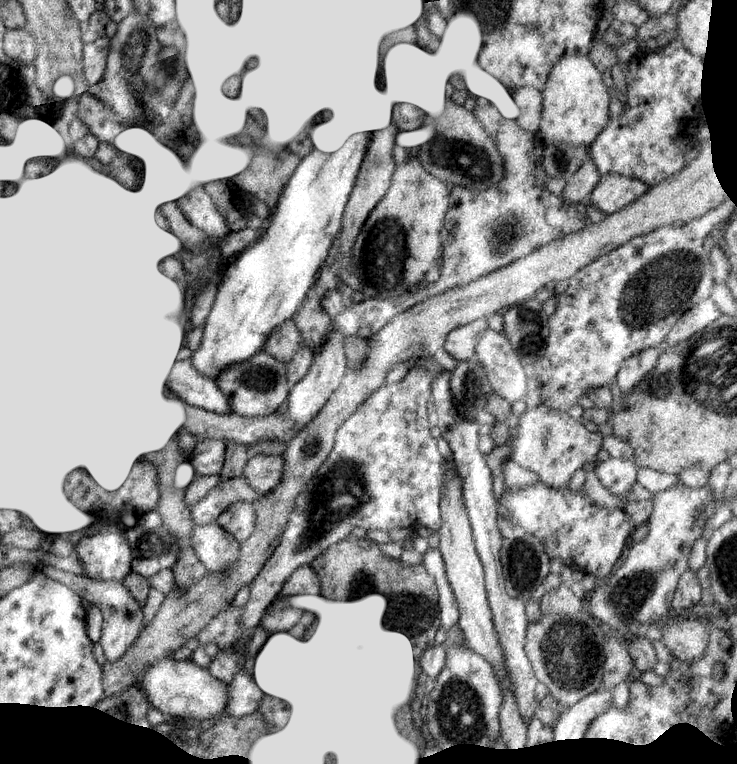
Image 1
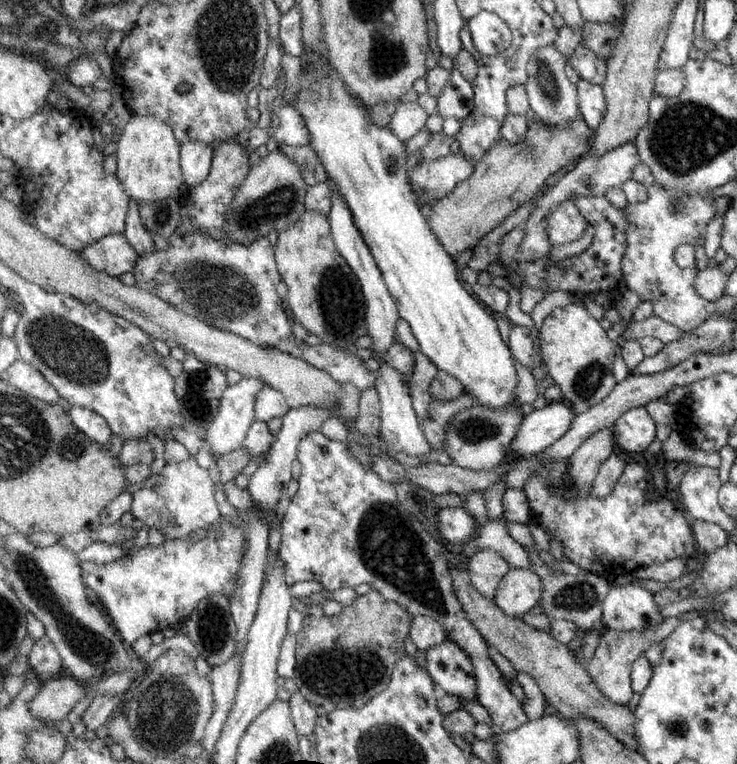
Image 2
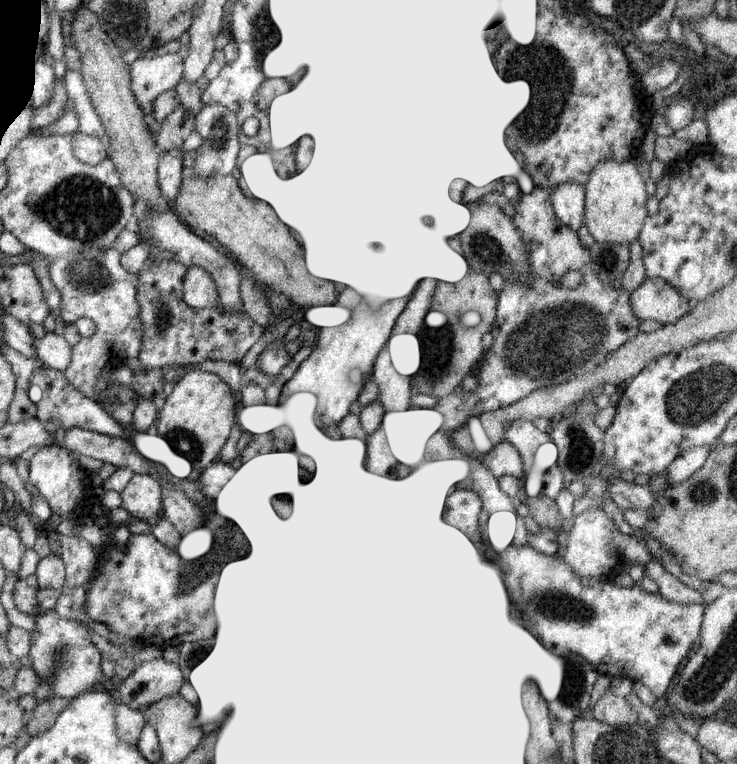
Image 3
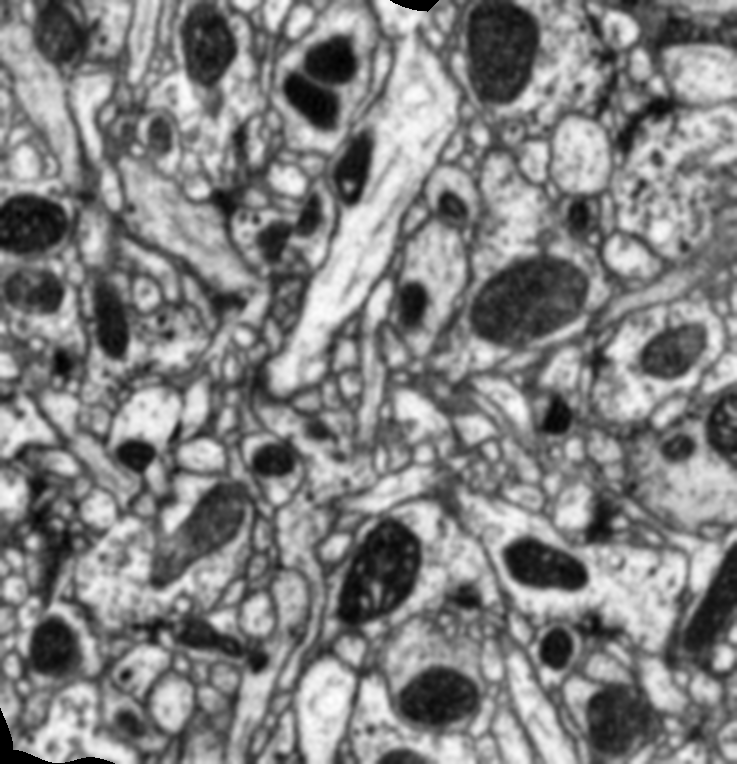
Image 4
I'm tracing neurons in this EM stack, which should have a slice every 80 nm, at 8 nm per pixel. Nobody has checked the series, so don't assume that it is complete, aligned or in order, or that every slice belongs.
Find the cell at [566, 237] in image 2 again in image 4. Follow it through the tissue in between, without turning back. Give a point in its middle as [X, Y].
[147, 297]

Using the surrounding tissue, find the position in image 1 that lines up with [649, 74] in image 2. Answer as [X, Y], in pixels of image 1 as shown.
[32, 35]

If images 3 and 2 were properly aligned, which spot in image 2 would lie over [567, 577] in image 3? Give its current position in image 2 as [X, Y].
[216, 527]

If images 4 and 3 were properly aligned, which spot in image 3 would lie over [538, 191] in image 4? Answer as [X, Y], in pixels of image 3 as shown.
[567, 231]

